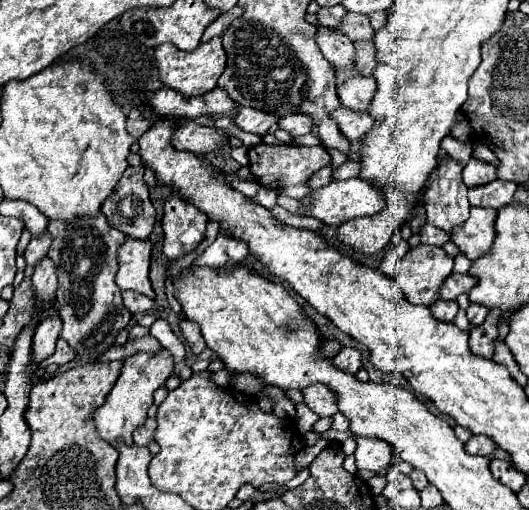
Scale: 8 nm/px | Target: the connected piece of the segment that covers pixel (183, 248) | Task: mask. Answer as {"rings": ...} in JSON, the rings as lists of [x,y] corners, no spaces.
{"rings":[[[176,193],[164,205],[164,255],[170,261],[176,261],[202,243],[206,233],[208,217],[190,203],[184,203]]]}

